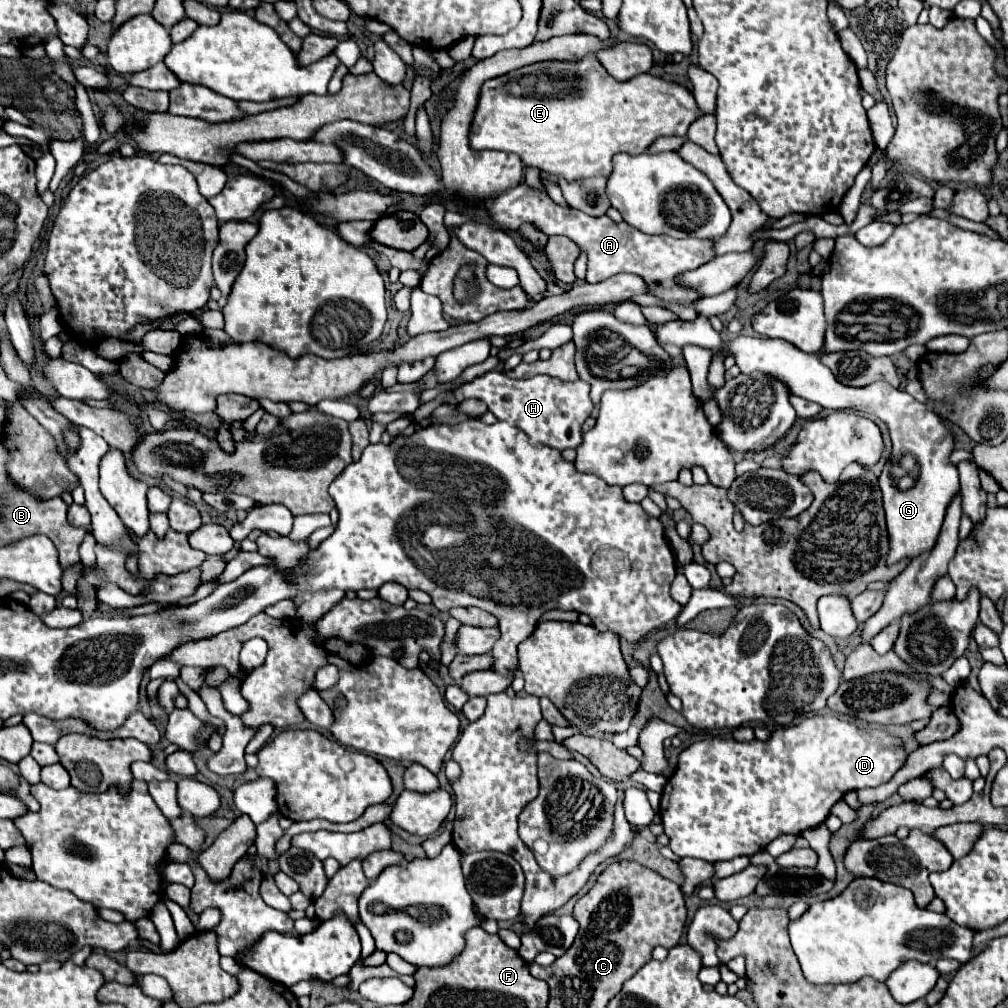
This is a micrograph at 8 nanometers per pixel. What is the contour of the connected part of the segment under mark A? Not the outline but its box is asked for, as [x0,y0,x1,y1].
[484,182,712,320]

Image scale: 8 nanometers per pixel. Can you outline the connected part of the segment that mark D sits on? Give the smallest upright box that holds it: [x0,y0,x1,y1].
[662,716,906,862]

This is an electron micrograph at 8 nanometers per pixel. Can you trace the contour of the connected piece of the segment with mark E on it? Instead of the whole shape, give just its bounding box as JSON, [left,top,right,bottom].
[470,54,702,180]

